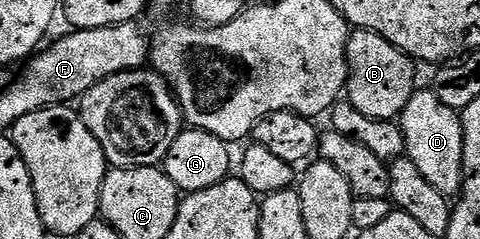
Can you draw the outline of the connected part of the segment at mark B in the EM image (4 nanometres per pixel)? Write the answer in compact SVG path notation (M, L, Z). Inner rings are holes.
M366 28L351 31L346 47L349 104L373 120L397 121L416 90L414 68L415 61L380 34Z

